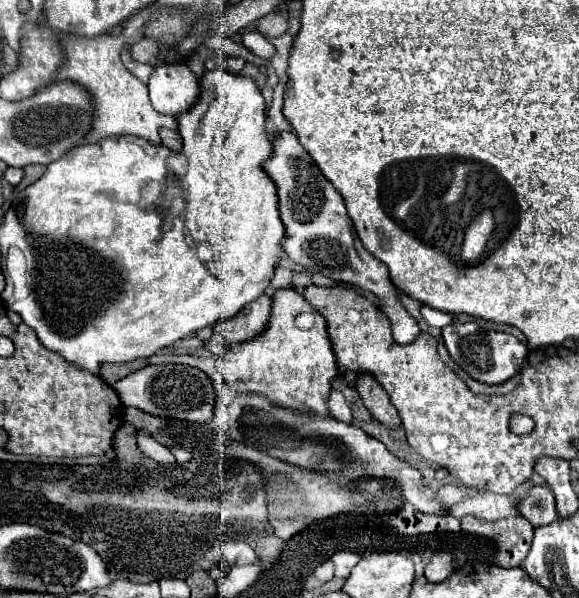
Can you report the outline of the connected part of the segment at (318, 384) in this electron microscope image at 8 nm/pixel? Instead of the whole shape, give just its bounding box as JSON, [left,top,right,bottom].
[216,288,340,416]

